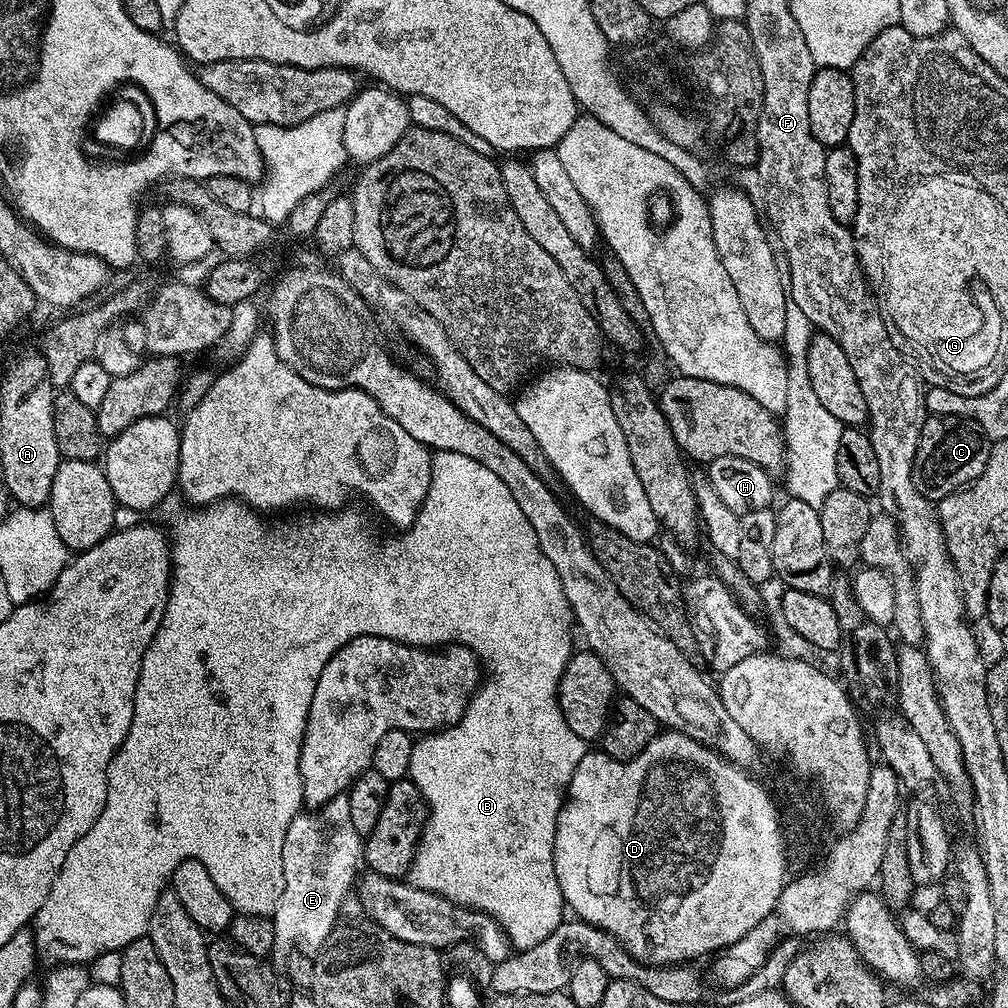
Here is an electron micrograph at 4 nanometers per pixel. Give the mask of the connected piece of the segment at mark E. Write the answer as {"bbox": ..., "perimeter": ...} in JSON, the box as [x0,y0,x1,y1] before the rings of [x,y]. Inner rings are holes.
{"bbox":[272,793,363,956],"perimeter":[[[345,793],[324,804],[316,815],[300,812],[292,816],[282,850],[282,898],[272,916],[274,950],[278,954],[288,956],[295,950],[316,952],[327,943],[336,928],[342,902],[357,879],[356,870],[363,857],[363,841],[351,821],[349,800]]]}

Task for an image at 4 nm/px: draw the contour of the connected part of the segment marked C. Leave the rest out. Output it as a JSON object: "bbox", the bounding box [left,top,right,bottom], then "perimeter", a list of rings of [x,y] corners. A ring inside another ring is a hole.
{"bbox":[914,415,993,502],"perimeter":[[[929,415],[922,426],[922,438],[918,438],[918,454],[914,458],[914,486],[933,502],[968,487],[986,470],[993,441],[979,426],[963,416]]]}

